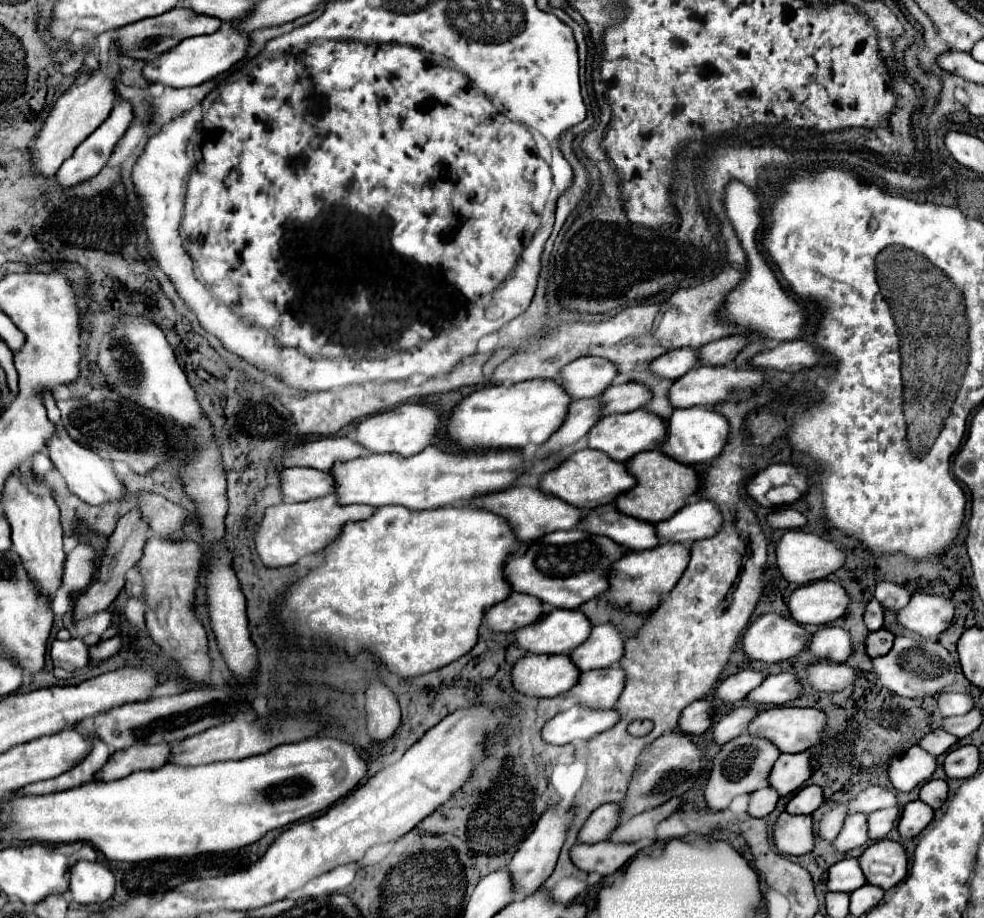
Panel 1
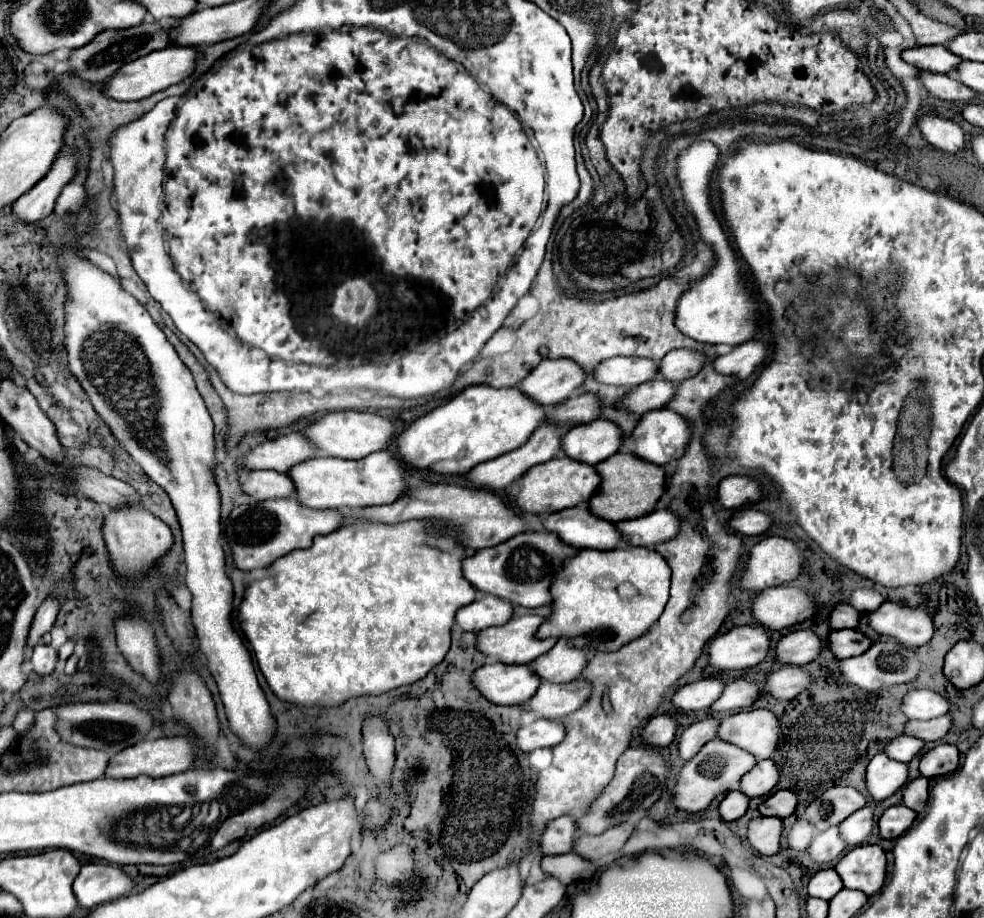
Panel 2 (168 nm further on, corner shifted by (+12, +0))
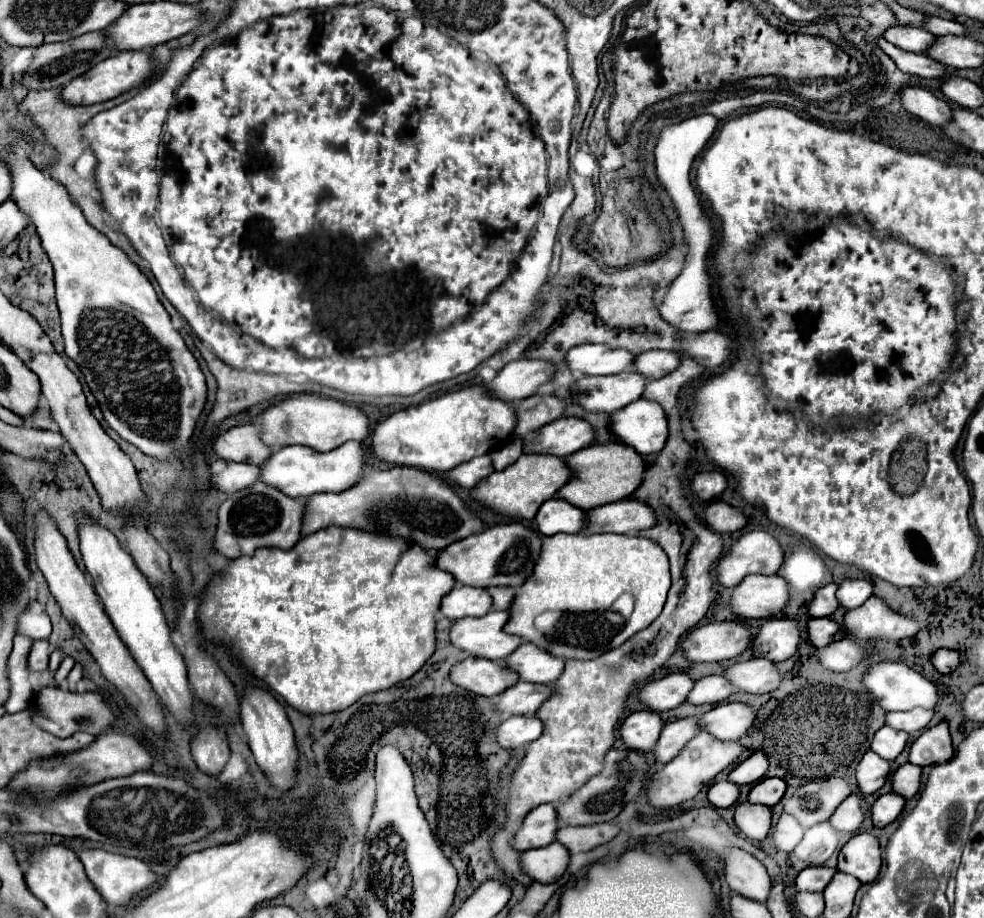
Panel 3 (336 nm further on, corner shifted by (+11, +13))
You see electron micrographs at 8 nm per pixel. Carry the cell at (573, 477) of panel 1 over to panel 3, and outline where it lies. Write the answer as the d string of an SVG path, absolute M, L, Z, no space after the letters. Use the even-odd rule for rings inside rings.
M518 457L516 463L508 465L504 471L494 471L490 477L482 479L476 489L472 491L472 499L478 503L494 509L506 517L520 517L520 519L534 519L536 509L552 499L558 489L570 479L570 469L566 467L564 459L560 457Z

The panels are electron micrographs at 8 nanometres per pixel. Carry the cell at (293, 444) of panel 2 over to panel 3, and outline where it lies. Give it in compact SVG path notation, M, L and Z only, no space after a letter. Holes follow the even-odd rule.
M248 423L220 433L212 441L212 451L218 459L224 459L224 461L260 465L274 449L262 445L258 437L258 427Z

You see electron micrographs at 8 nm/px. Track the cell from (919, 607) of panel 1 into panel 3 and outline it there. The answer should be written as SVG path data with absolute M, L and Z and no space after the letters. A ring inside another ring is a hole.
M872 595L858 609L844 613L842 629L860 641L898 641L904 637L914 637L918 623L912 617L898 615L880 597Z

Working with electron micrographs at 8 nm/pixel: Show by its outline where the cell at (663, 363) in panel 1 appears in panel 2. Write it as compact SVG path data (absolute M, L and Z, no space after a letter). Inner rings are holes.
M637 356L609 358L595 368L595 378L599 382L627 388L635 388L643 382L649 382L657 378L657 374L659 374L659 362Z

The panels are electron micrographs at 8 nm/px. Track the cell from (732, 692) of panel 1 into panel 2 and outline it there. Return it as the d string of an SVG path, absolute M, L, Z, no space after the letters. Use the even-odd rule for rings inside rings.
M703 678L687 684L673 694L673 704L681 710L707 710L721 694L725 682L719 678Z

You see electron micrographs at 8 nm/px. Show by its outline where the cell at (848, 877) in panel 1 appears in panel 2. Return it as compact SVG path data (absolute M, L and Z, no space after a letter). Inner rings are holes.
M825 868L819 870L807 884L807 892L813 898L821 898L821 900L831 900L839 890L843 888L841 876L833 870L833 868Z

